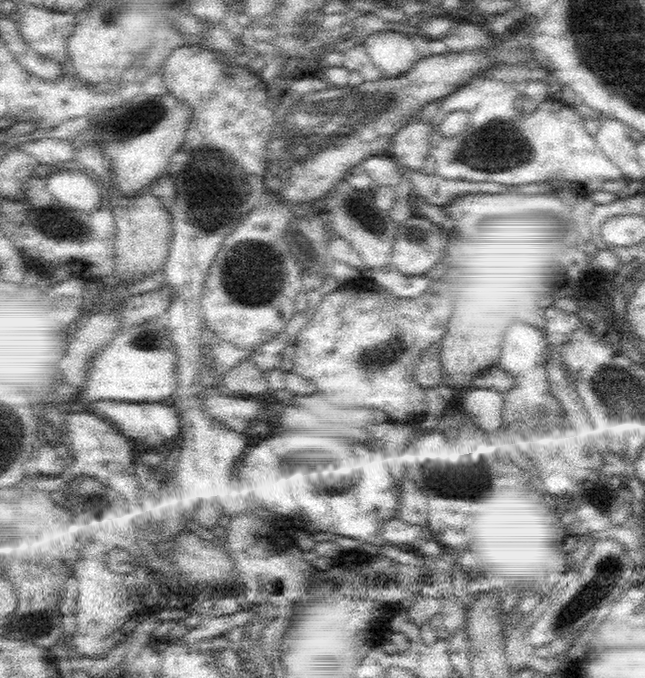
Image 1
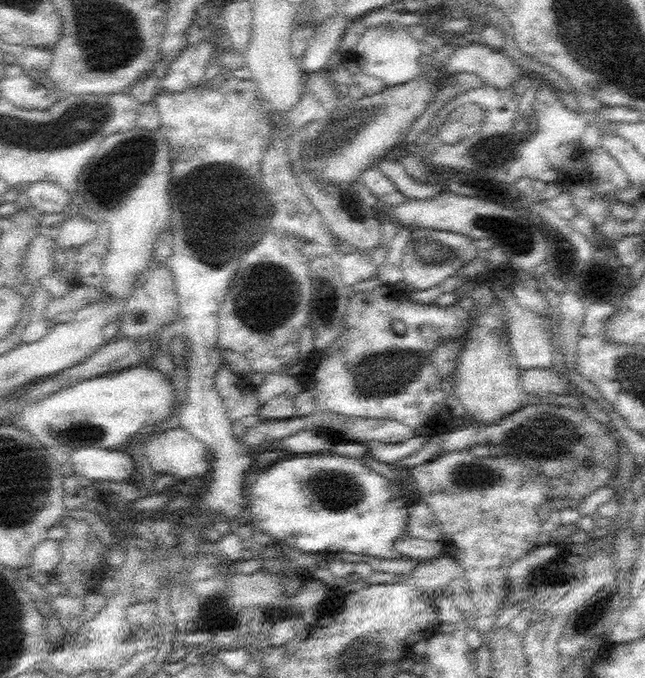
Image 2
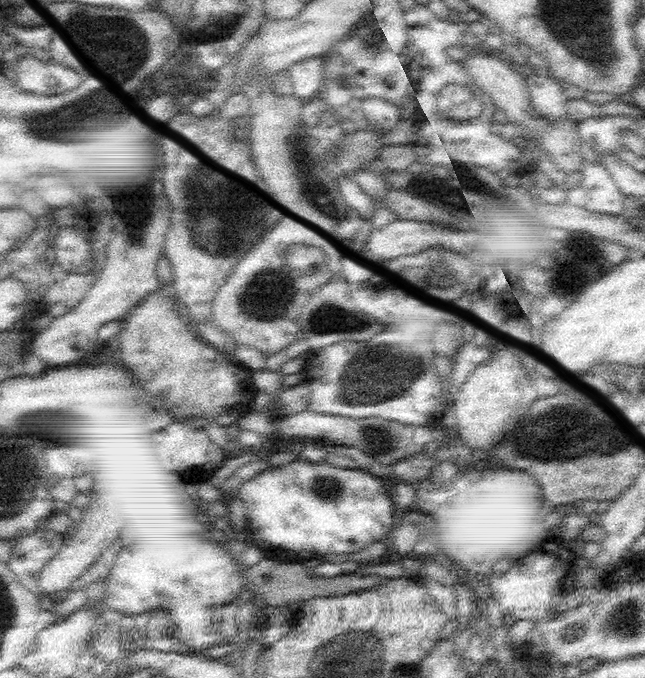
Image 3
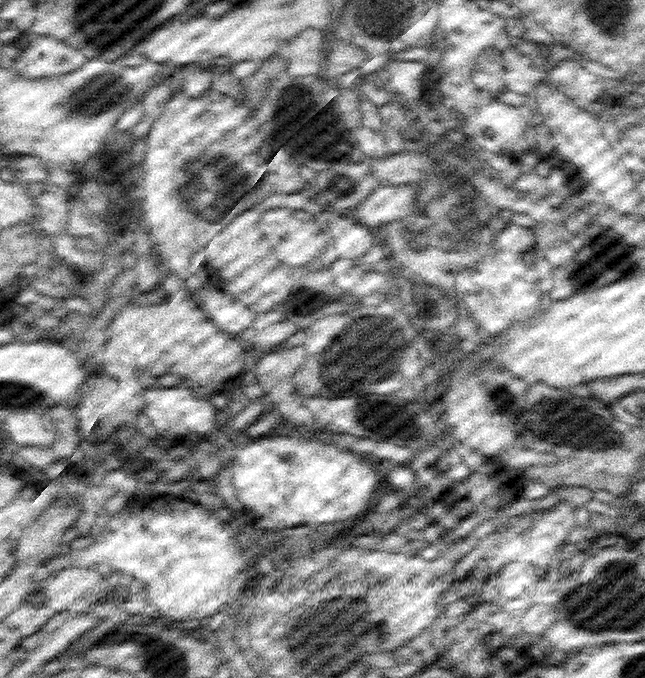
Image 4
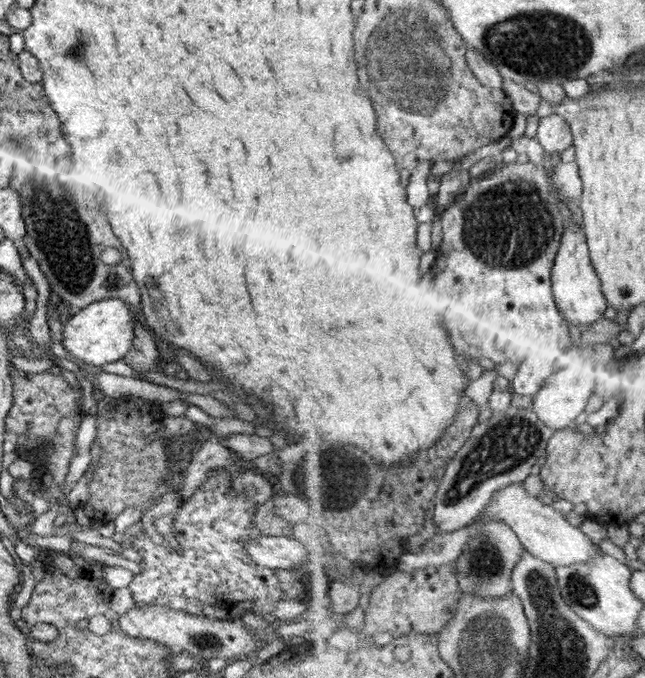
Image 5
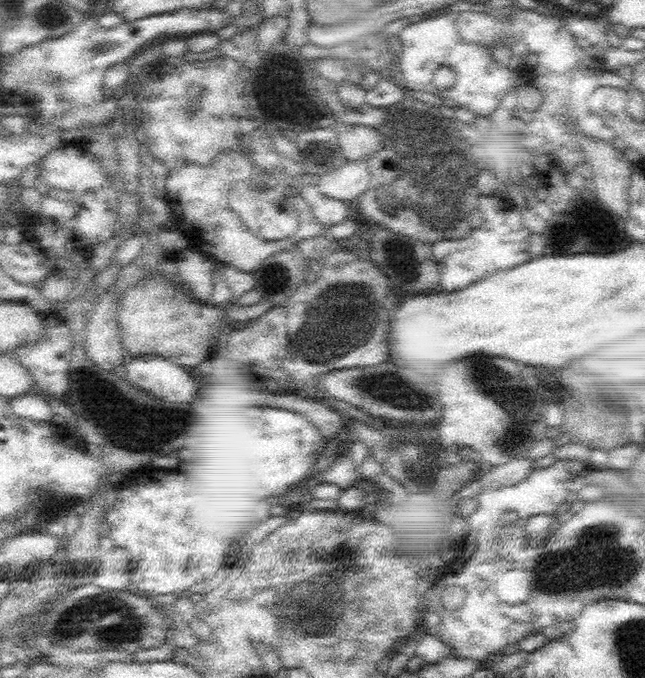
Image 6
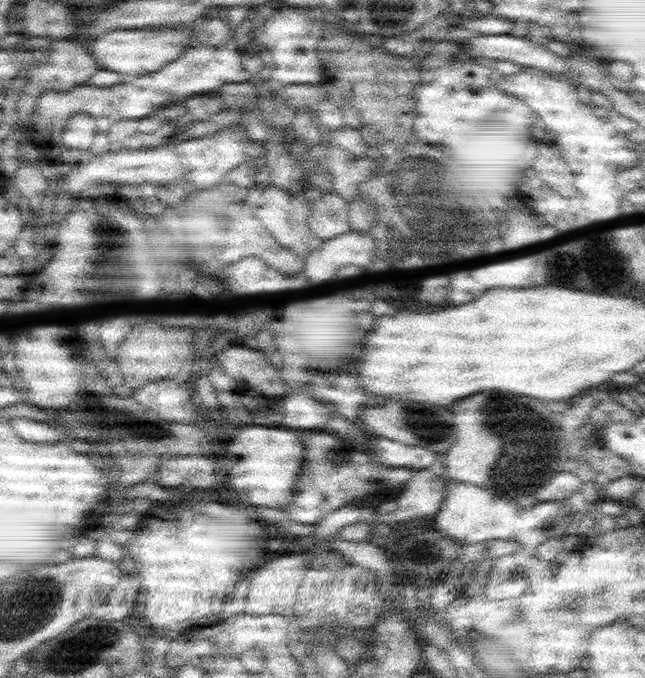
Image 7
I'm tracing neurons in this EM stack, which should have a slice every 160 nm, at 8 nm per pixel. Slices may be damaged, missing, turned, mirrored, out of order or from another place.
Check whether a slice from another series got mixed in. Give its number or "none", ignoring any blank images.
5

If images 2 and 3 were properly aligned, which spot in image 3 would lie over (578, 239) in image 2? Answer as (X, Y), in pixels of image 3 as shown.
(558, 234)

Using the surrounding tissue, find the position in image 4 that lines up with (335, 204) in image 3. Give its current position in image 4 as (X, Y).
(354, 158)

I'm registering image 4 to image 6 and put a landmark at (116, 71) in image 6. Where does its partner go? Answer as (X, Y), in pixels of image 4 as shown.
(124, 117)

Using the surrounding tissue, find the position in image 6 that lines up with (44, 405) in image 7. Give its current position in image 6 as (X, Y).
(35, 381)

